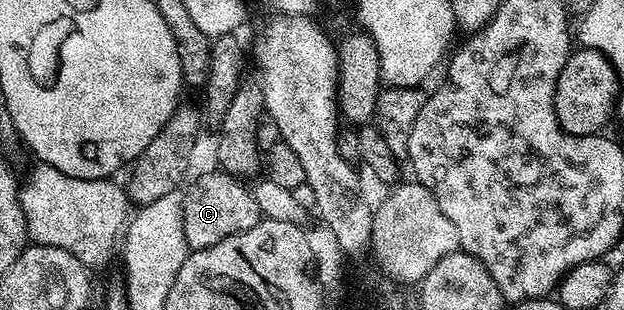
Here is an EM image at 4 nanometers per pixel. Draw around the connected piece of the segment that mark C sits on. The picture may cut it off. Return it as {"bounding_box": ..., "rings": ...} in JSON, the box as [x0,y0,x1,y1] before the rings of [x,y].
{"bounding_box":[183,174,261,250],"rings":[[[203,174],[183,194],[183,228],[185,240],[191,250],[204,250],[213,244],[221,244],[229,236],[237,232],[245,232],[253,228],[253,224],[261,221],[259,206],[255,202],[254,193],[247,190],[242,181],[229,174]]]}

